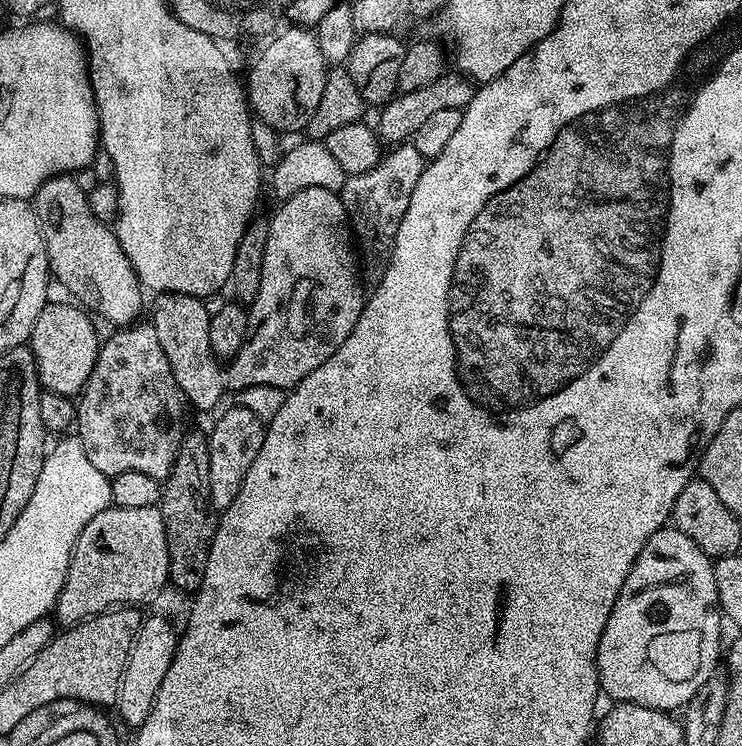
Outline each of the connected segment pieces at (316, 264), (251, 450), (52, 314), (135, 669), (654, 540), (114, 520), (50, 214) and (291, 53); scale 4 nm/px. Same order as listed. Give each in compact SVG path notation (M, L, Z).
M302 189L288 200L283 201L279 205L281 207L268 220L269 237L266 239L265 257L262 258L261 285L258 288L257 296L250 303L250 311L248 313L248 337L242 342L242 346L236 351L235 356L231 357L230 362L225 367L209 348L206 339L206 312L203 307L200 308L199 303L194 302L193 297L182 294L181 292L162 292L155 297L156 309L150 316L150 322L154 326L154 330L158 334L158 342L162 342L162 351L166 354L166 362L170 362L170 370L174 370L174 382L178 382L180 393L183 394L185 401L189 405L192 404L200 412L208 412L224 395L235 394L241 392L243 388L253 388L254 386L274 386L275 388L283 388L291 390L295 388L298 382L302 382L302 378L306 378L306 374L318 370L318 366L322 366L322 362L326 362L326 358L330 358L330 354L334 354L334 350L338 350L338 346L342 346L342 342L346 342L346 338L354 330L354 326L358 322L358 318L362 314L366 303L365 285L362 283L361 269L358 267L358 252L354 247L353 230L349 225L348 214L343 208L340 192L331 192L328 189Z
M231 406L216 420L212 432L207 433L208 453L210 454L210 502L217 513L225 512L238 498L238 490L242 490L242 478L246 478L246 470L250 470L254 458L258 458L258 450L262 450L265 421L259 420L250 410L239 406Z
M52 302L44 307L42 314L38 314L34 322L30 347L41 389L75 397L84 391L86 382L94 370L94 362L100 353L102 336L96 333L96 328L92 325L93 317L83 307L72 304Z
M145 615L141 619L140 629L132 643L114 705L115 711L120 711L121 718L129 724L129 729L135 730L146 722L154 706L158 686L162 686L162 678L166 678L166 670L170 670L170 662L174 662L177 639L177 629L172 629L172 624L166 617Z
M665 526L665 527L662 527L662 528L659 528L659 529L658 529L658 530L657 530L657 531L656 531L656 533L654 533L654 535L653 535L653 536L652 536L652 537L650 537L650 538L649 538L649 539L648 539L648 541L647 541L647 542L646 542L646 546L642 546L642 554L638 554L638 558L637 558L637 559L636 559L636 561L635 561L635 562L634 562L634 566L633 566L633 567L632 567L632 569L631 569L631 570L630 570L630 574L626 574L626 582L622 582L622 590L621 590L621 591L620 591L620 593L619 593L619 594L618 594L618 598L617 598L617 599L616 599L616 601L615 601L615 602L614 602L614 610L610 610L610 618L606 618L606 630L602 630L602 638L601 638L601 639L600 639L600 641L599 641L599 642L598 642L598 654L597 654L597 655L596 655L596 669L597 669L597 670L598 670L598 674L599 674L599 675L600 675L600 690L601 690L601 693L603 693L603 695L604 695L604 696L605 696L605 697L606 697L606 696L607 696L607 695L608 695L608 696L609 696L609 698L610 698L610 699L609 699L609 701L612 701L612 702L619 702L619 703L621 703L621 704L637 704L637 705L638 705L638 706L646 706L646 707L647 707L647 708L656 708L656 709L657 709L657 710L659 710L659 712L668 712L668 711L669 711L669 710L680 710L680 709L683 709L683 707L684 707L684 705L685 705L685 704L688 704L688 703L689 703L689 702L690 702L690 698L694 698L694 694L698 694L698 686L702 686L702 685L703 685L703 684L704 684L704 683L705 683L705 682L707 682L707 680L708 680L708 679L710 679L710 677L711 677L711 676L712 676L712 675L713 675L713 674L714 674L714 673L715 673L715 672L716 672L716 671L717 671L717 668L716 668L716 663L718 663L718 662L719 662L719 660L720 660L720 663L721 663L721 660L722 660L722 644L721 644L721 648L720 648L720 624L721 624L721 625L722 625L722 613L721 613L721 610L720 610L720 603L719 603L719 602L718 602L718 586L714 586L714 570L713 570L713 569L712 569L712 565L713 565L713 561L712 561L712 560L711 560L711 559L710 559L710 558L709 558L709 556L708 556L708 555L706 555L706 554L705 554L705 553L704 553L704 552L703 552L703 551L702 551L702 550L701 550L701 548L700 548L700 547L699 547L699 546L697 546L697 544L695 544L695 543L694 543L694 542L690 542L690 538L686 538L686 534L682 534L682 533L681 533L681 532L679 532L679 531L678 531L678 530L677 530L677 529L676 529L676 527L674 527L674 526Z
M110 506L94 514L82 534L78 534L64 585L56 599L55 623L72 628L113 608L145 606L168 583L166 526L159 507L126 510Z
M61 174L45 180L35 194L34 207L46 242L51 275L55 279L57 276L81 305L87 306L97 317L109 320L112 326L137 323L139 316L136 315L144 304L145 295L140 279L136 277L134 266L130 266L130 258L126 258L115 231L94 218L87 191L81 188L80 192L76 178Z
M304 26L291 27L285 32L277 31L267 41L269 44L253 62L246 79L246 95L251 111L280 134L309 127L330 71L322 58L322 50L318 50L315 31Z

